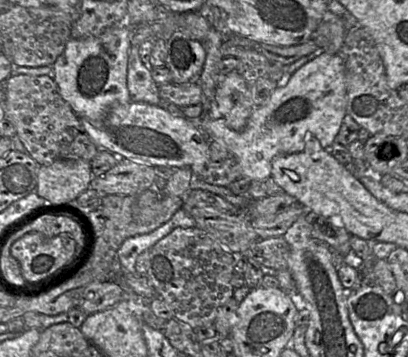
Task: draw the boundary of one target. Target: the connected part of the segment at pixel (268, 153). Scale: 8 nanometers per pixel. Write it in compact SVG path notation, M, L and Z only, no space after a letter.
M322 52L294 72L287 81L283 78L268 102L256 107L241 131L231 129L224 118L202 117L189 119L210 139L221 140L235 155L240 175L251 181L271 177L272 160L279 154L301 152L314 138L330 153L341 123L346 115L347 93L345 65L340 54Z

